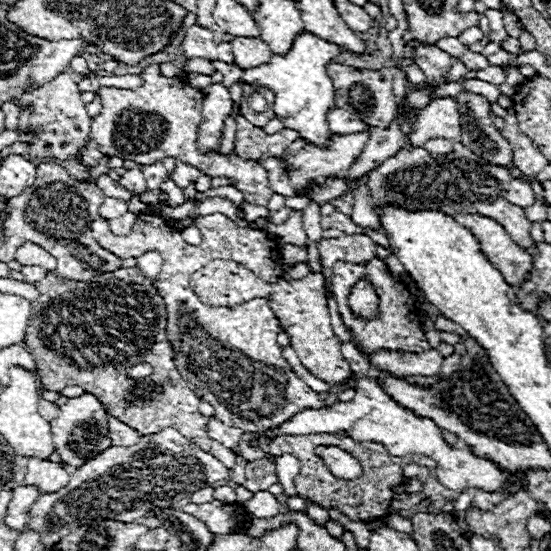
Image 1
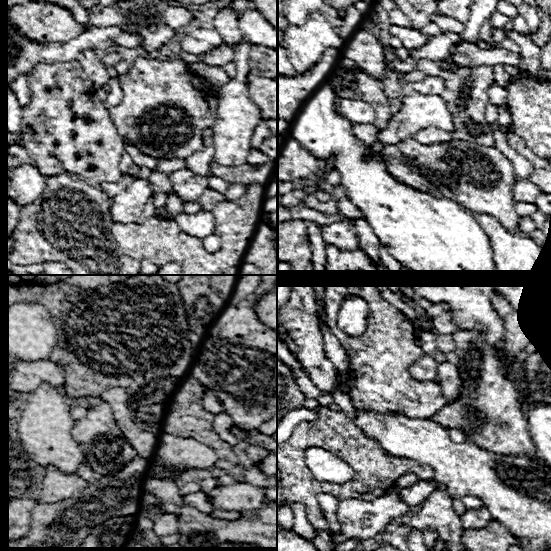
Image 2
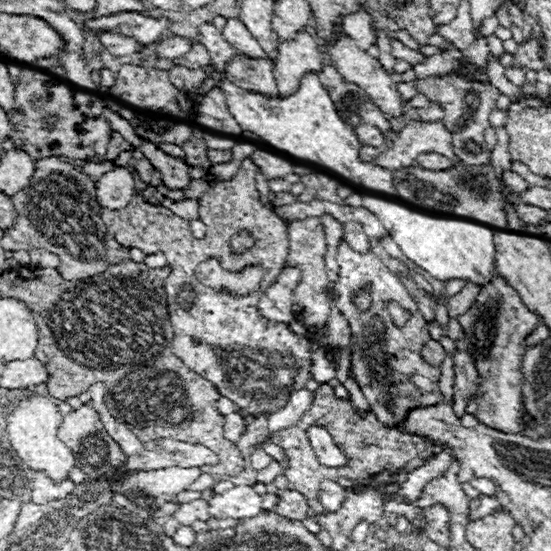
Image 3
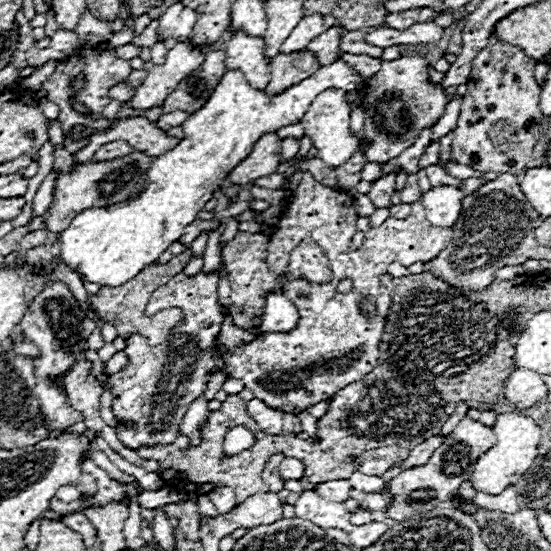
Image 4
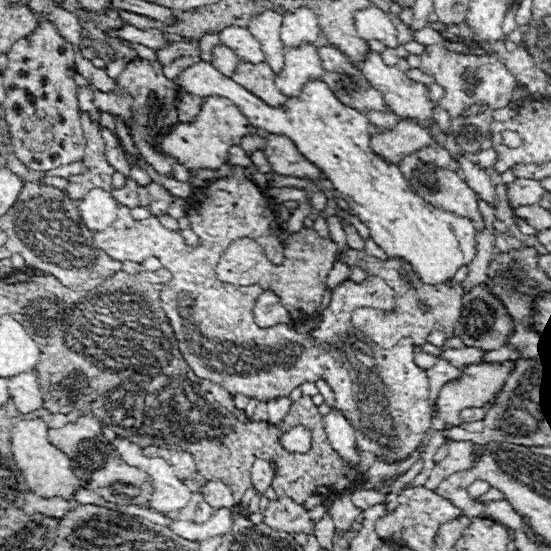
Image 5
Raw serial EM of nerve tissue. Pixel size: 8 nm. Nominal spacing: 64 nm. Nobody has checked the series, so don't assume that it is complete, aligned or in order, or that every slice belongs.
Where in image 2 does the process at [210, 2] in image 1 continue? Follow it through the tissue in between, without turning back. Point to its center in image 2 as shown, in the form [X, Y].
[227, 24]

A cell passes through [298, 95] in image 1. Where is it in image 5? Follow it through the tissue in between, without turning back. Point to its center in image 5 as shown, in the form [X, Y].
[435, 244]

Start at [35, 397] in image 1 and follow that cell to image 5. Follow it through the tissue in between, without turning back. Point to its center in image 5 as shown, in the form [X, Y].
[49, 474]

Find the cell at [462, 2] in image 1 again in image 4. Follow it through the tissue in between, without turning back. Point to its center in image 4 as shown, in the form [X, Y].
[90, 32]

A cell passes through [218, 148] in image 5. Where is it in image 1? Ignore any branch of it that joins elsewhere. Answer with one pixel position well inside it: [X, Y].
[217, 104]

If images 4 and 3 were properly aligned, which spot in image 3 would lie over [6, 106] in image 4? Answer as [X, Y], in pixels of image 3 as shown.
[541, 116]

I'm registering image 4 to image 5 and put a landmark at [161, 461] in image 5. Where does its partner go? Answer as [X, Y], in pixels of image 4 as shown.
[393, 463]

